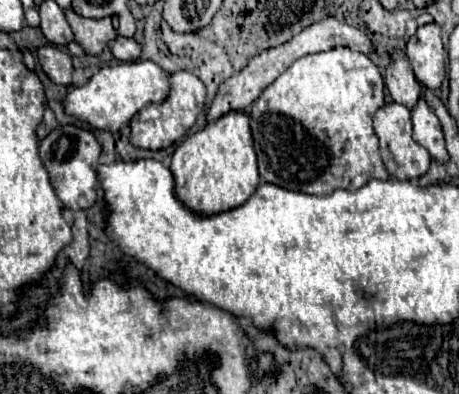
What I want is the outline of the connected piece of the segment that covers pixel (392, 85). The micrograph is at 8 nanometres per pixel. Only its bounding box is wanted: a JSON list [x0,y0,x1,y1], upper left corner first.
[384,50,422,110]

